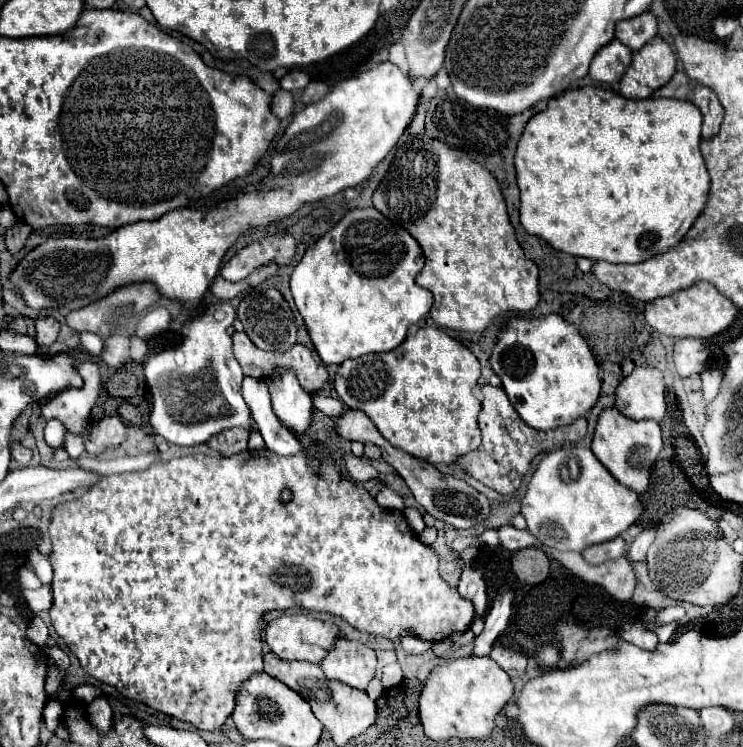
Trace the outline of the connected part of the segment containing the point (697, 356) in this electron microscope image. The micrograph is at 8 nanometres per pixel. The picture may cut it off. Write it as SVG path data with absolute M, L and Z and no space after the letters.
M678 339L674 343L674 365L682 377L698 375L704 371L708 351L698 339Z

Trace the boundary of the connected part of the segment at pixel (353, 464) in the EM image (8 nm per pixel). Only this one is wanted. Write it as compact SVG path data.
M344 455L344 463L346 463L350 477L356 482L362 483L379 476L379 472L366 459L356 459L354 455Z

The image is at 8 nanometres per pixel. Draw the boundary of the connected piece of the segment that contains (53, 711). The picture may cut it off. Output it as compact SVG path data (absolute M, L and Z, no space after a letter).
M50 699L50 701L46 703L42 717L44 717L46 727L48 727L50 731L54 731L54 729L58 727L58 723L60 723L60 719L62 719L62 713L64 713L64 707L62 707L62 703L60 703L58 699Z

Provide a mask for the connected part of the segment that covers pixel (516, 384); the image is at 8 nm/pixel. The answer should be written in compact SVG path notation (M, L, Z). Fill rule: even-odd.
M546 315L542 319L512 319L504 331L498 335L498 343L490 355L490 365L494 373L502 379L502 387L518 411L518 415L538 431L552 431L558 427L572 425L578 417L584 417L598 401L600 395L600 367L588 347L588 343L578 335L576 327L570 327L558 315Z

